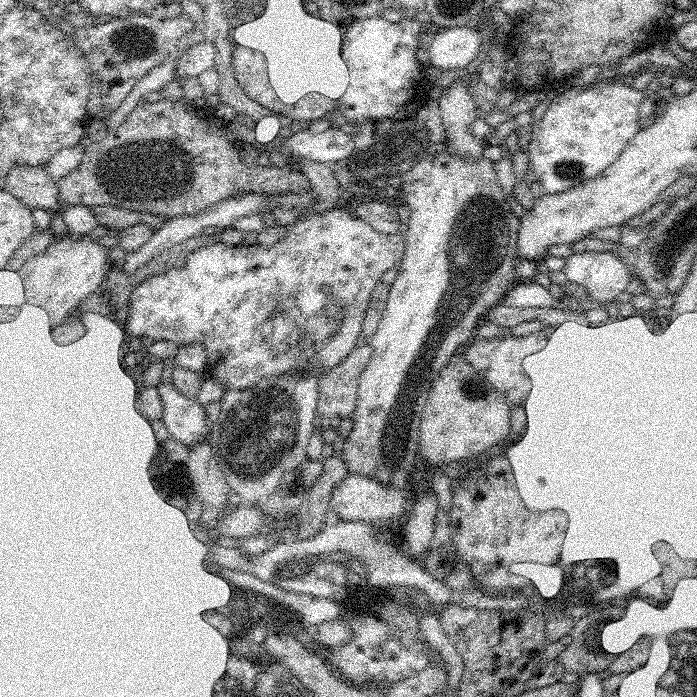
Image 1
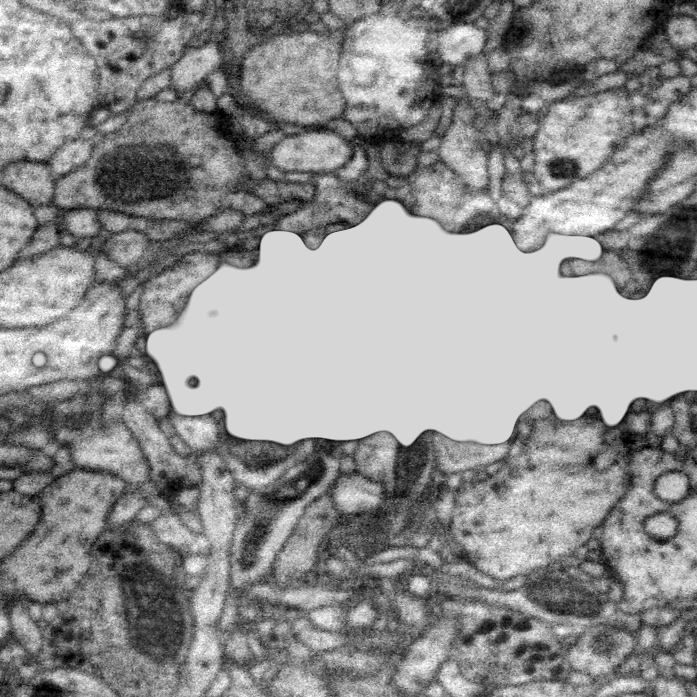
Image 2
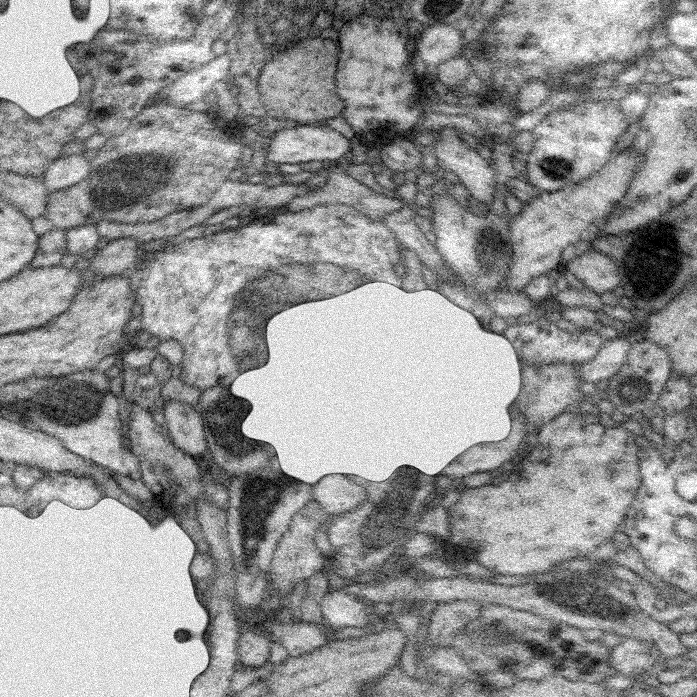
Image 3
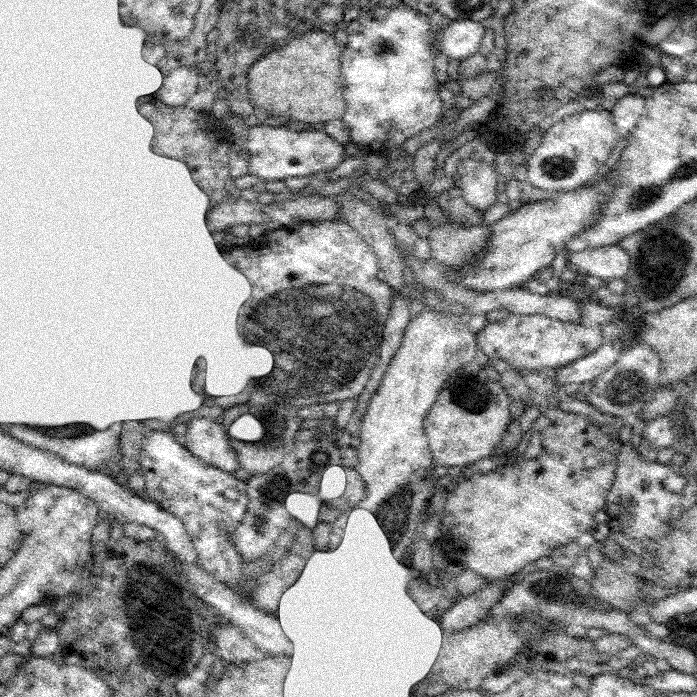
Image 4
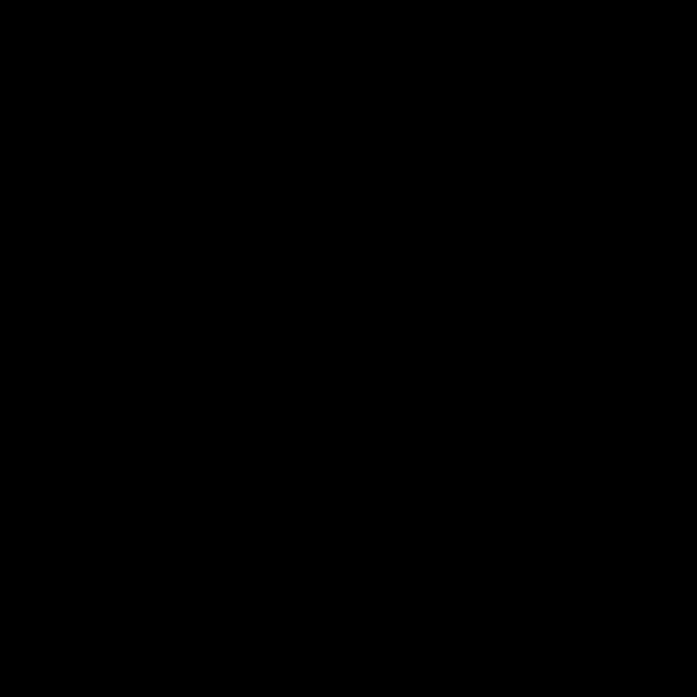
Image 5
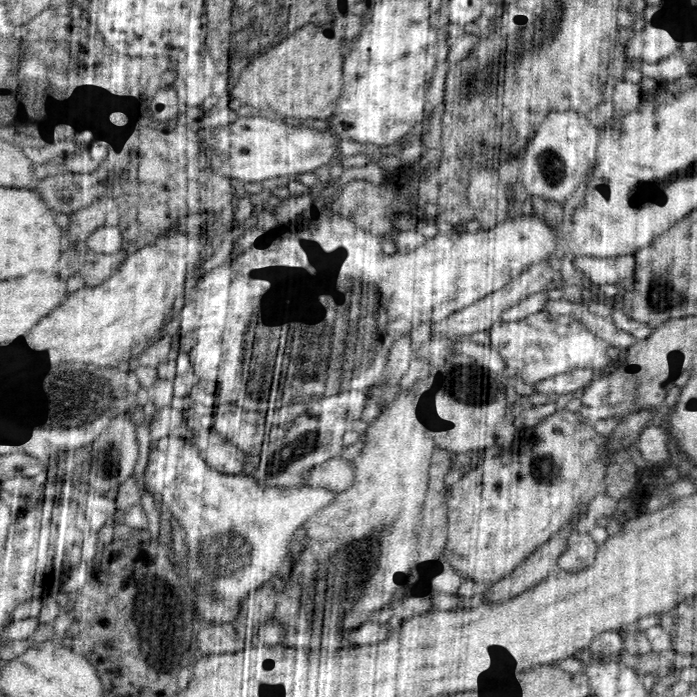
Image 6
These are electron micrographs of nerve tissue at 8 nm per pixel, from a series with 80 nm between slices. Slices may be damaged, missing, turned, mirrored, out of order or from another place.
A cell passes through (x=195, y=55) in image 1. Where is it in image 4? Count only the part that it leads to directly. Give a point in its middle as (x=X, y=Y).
(x=175, y=90)

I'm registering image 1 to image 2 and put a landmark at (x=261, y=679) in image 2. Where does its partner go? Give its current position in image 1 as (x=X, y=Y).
(x=264, y=681)

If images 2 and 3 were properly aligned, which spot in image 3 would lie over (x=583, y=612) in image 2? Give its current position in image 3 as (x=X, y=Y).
(x=610, y=617)

